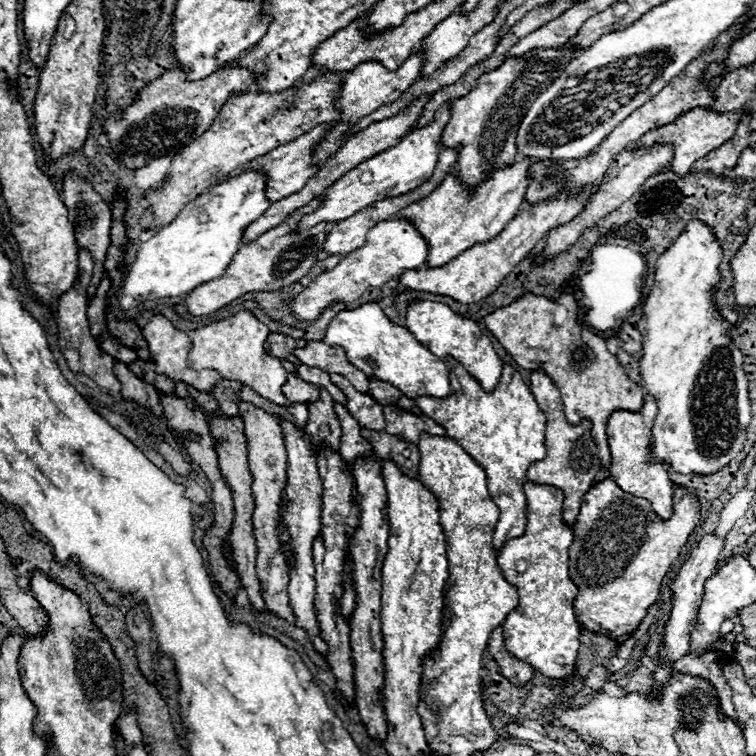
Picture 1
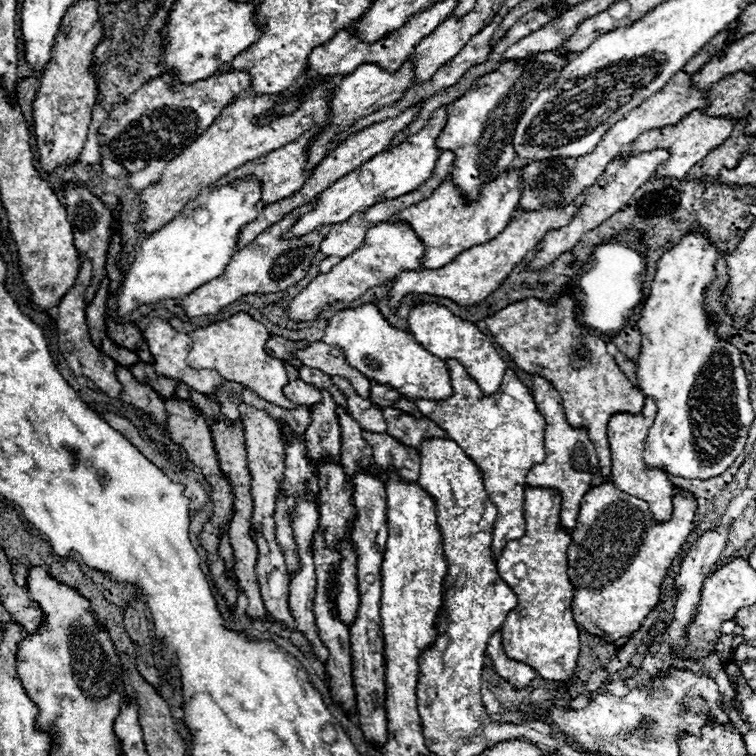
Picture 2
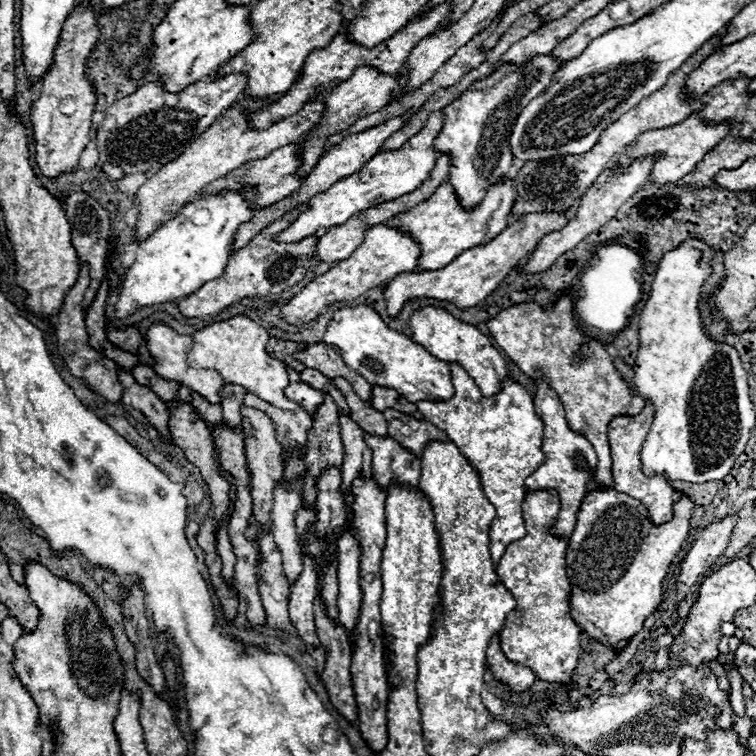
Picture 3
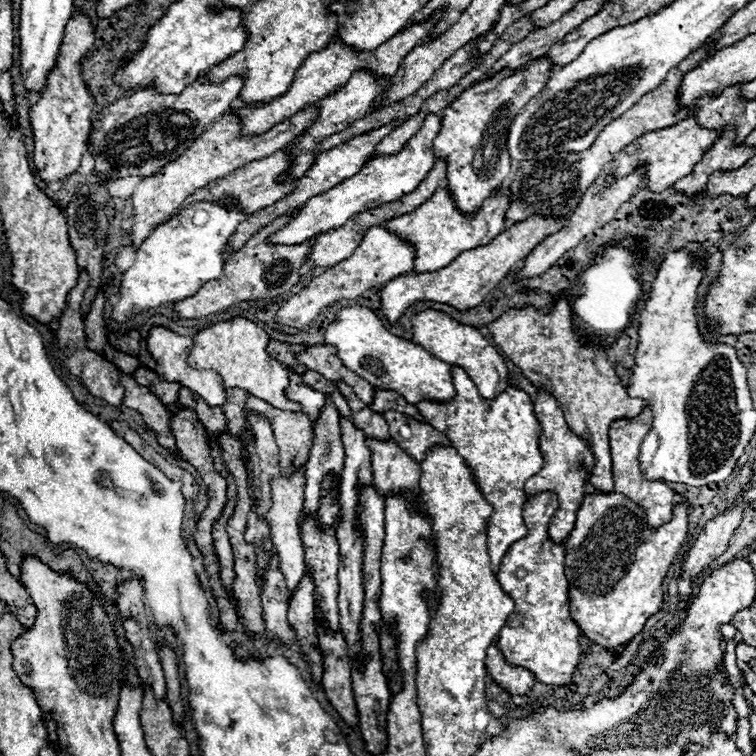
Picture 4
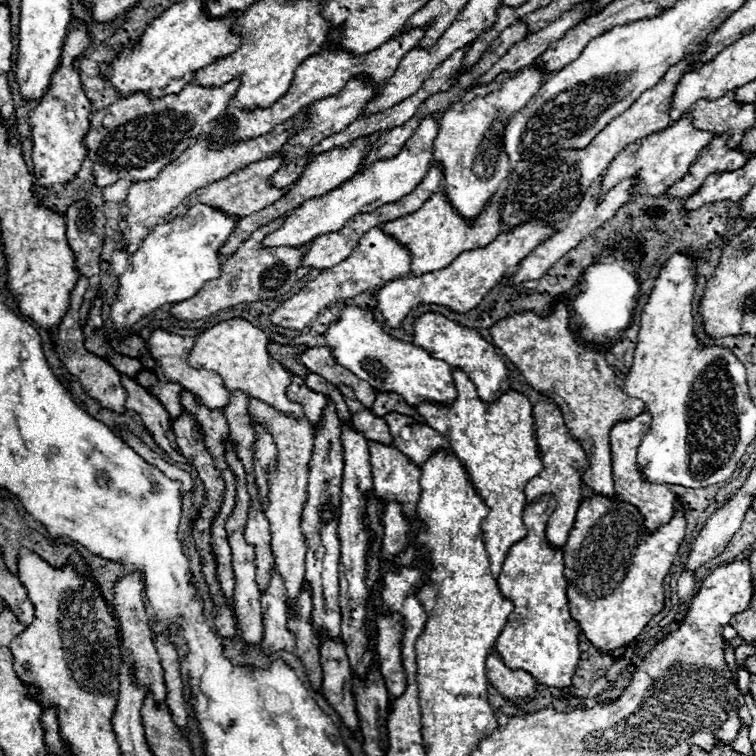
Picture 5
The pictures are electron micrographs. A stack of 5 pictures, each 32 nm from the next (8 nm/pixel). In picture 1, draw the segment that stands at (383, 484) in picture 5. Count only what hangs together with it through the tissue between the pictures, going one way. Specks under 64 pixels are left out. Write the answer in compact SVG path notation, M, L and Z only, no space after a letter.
M362 428L362 436L372 444L374 452L380 460L392 458L404 474L408 474L410 478L418 476L420 454L414 444L402 440L400 436L394 436L388 432L376 432L376 430L368 430L368 428Z

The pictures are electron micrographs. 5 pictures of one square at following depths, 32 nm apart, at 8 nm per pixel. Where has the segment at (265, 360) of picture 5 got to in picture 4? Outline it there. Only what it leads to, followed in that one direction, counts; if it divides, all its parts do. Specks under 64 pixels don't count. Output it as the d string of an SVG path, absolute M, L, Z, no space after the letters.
M236 316L232 320L218 322L210 328L204 328L198 334L194 334L194 346L188 354L188 364L192 368L216 370L222 376L226 386L230 386L230 388L238 386L238 388L246 390L248 394L254 394L256 398L266 400L274 408L300 412L302 406L298 406L298 402L290 402L284 394L284 388L290 382L288 368L266 352L268 340L270 340L268 334L260 326L256 326L254 322L250 322L242 316Z

